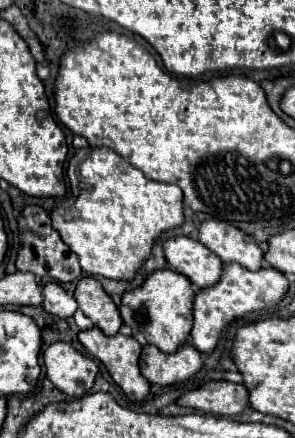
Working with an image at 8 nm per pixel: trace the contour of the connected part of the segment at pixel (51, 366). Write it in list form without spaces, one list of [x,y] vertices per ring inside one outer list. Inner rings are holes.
[[[67,342],[51,344],[43,354],[43,362],[47,378],[71,398],[89,394],[99,374],[97,362],[83,356]]]

